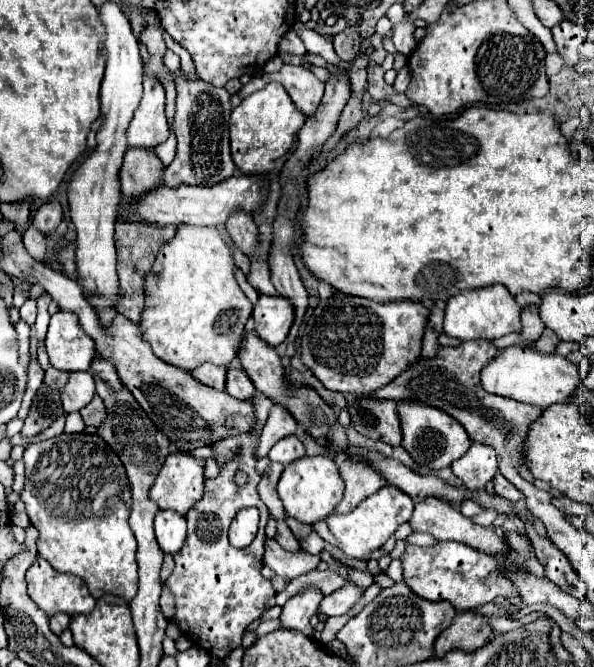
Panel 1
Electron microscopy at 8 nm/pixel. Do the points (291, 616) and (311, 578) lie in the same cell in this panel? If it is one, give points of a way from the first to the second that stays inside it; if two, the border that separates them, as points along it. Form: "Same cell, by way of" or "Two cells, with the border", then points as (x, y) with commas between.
Two cells, with the border (282, 607), (288, 599), (297, 595), (298, 591), (309, 586), (315, 586), (325, 596)

